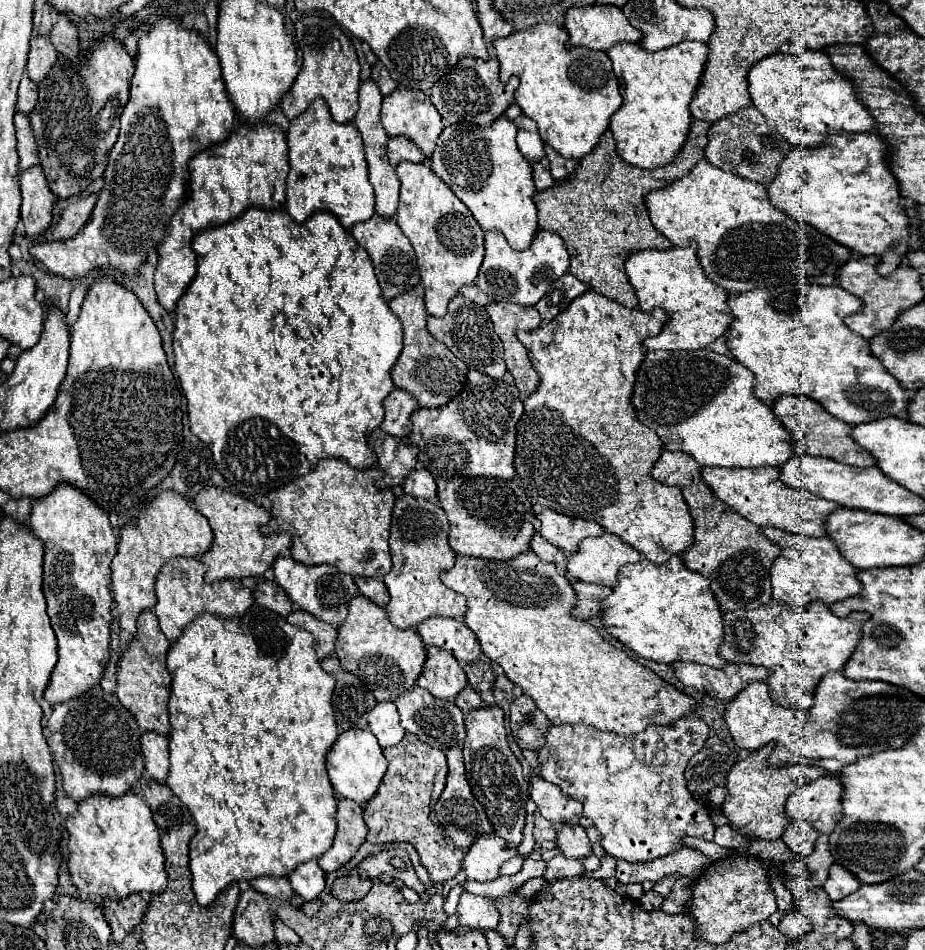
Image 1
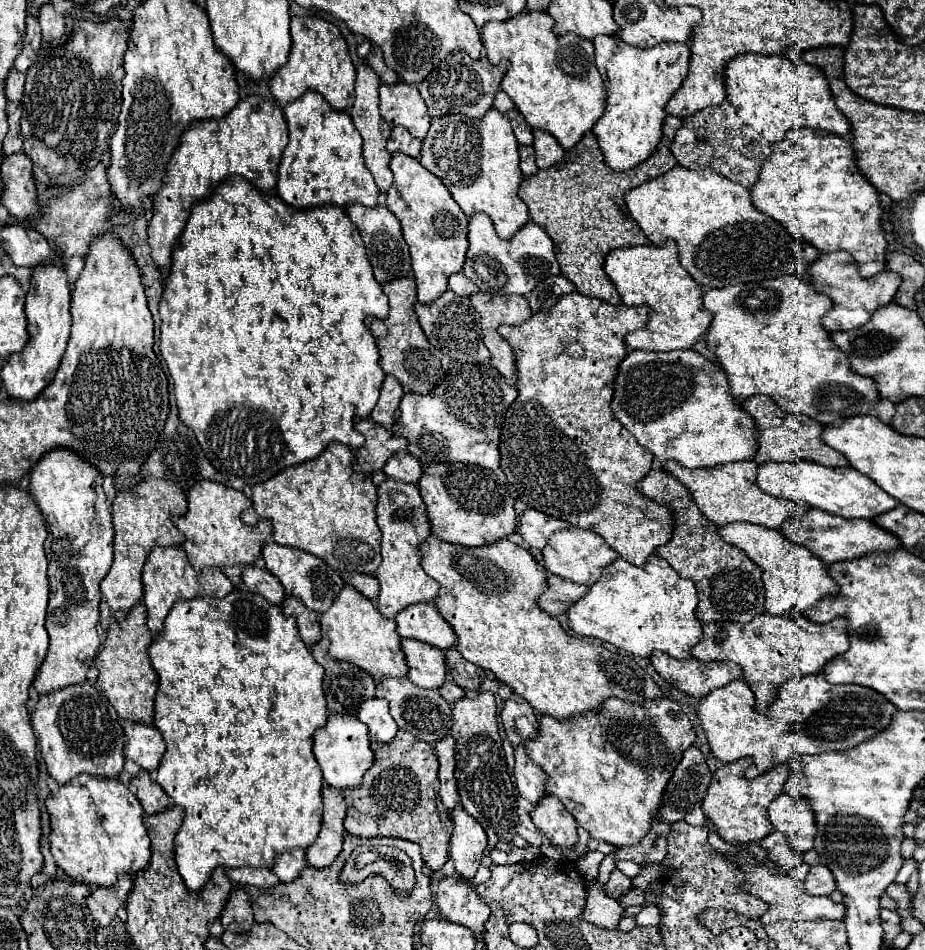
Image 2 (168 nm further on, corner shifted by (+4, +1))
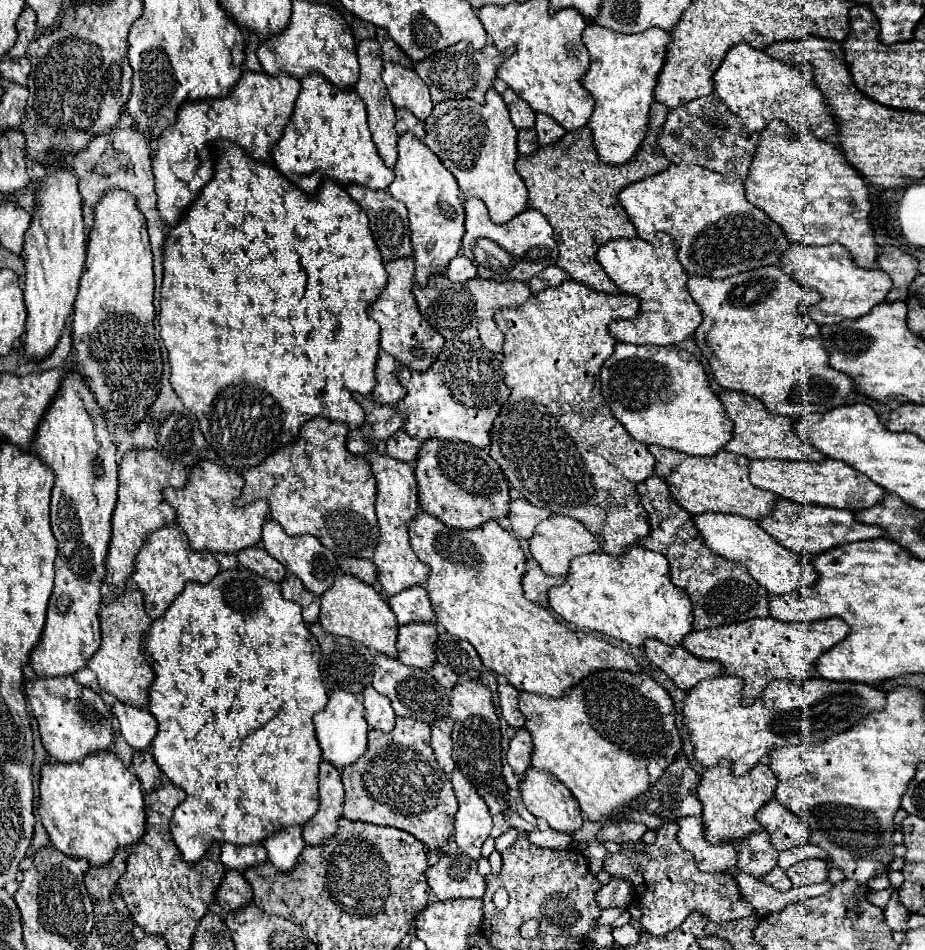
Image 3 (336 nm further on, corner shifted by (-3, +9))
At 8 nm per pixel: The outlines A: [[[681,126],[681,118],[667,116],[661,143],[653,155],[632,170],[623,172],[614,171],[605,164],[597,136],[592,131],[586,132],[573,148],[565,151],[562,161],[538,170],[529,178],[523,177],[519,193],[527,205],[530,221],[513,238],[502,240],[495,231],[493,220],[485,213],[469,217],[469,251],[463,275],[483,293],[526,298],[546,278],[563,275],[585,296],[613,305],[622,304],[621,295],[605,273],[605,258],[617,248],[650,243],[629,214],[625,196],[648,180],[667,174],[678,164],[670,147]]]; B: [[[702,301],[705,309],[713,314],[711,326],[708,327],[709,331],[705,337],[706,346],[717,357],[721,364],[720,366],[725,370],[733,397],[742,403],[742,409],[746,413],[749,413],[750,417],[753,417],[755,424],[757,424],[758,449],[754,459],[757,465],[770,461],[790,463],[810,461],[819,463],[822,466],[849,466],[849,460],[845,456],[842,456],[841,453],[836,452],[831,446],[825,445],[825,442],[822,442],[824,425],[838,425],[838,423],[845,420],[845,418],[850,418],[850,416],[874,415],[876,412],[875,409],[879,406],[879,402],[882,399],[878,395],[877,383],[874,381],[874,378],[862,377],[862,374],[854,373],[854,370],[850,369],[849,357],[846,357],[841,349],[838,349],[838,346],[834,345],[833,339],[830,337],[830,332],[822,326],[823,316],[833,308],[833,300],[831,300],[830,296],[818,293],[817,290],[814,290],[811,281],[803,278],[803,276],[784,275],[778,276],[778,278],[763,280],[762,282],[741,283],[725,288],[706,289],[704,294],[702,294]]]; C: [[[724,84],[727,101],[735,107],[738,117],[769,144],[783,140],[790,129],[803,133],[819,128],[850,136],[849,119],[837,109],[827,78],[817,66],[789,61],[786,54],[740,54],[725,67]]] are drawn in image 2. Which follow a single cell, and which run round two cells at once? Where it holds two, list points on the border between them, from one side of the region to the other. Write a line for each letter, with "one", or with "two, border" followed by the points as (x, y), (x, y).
A: two, border (530, 221), (538, 225), (551, 240), (560, 274)
B: two, border (741, 402), (752, 395), (763, 394), (769, 396), (787, 412), (808, 416), (824, 424)
C: one

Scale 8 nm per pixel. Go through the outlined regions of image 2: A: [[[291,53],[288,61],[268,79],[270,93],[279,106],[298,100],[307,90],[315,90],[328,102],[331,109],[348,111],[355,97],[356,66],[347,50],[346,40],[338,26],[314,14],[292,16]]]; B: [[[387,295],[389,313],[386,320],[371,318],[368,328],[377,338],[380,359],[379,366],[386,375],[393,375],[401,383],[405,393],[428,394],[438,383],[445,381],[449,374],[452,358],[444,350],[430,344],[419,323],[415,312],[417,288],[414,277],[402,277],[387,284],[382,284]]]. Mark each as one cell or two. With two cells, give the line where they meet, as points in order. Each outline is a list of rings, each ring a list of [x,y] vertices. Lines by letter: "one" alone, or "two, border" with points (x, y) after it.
A: one
B: one

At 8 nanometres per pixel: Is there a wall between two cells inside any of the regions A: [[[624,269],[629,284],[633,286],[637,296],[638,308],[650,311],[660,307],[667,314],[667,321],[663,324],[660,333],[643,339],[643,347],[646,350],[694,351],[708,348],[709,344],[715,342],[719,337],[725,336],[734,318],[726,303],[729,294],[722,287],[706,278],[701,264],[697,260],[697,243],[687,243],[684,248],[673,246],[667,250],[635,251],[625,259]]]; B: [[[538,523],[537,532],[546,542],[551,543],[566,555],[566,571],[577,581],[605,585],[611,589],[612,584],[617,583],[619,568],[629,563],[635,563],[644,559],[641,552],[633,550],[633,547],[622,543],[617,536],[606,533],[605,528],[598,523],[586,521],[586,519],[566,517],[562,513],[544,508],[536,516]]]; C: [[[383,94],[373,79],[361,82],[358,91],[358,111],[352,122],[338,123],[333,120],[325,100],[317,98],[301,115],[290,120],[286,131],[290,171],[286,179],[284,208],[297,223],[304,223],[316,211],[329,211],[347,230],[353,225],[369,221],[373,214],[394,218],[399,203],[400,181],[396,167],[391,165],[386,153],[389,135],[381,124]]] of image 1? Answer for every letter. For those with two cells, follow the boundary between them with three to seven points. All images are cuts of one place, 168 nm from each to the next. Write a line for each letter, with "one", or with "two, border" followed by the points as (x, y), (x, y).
A: one
B: two, border (605, 533), (587, 536), (570, 555), (566, 556)
C: two, border (352, 121), (359, 131), (363, 143), (367, 176), (375, 196), (375, 213)

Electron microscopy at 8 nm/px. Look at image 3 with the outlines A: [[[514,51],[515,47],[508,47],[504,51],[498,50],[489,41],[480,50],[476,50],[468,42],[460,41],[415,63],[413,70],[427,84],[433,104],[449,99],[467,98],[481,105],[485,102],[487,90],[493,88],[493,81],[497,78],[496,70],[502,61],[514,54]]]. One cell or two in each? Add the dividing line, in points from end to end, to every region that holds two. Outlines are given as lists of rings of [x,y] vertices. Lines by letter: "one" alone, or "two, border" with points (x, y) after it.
A: one

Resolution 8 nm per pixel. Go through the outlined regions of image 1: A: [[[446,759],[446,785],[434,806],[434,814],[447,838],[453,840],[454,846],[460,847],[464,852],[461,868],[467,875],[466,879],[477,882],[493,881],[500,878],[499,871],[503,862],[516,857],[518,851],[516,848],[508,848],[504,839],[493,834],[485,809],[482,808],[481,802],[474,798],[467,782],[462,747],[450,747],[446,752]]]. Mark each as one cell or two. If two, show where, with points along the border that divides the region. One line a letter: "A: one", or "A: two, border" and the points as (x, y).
A: two, border (492, 834), (482, 831), (472, 841), (466, 852)

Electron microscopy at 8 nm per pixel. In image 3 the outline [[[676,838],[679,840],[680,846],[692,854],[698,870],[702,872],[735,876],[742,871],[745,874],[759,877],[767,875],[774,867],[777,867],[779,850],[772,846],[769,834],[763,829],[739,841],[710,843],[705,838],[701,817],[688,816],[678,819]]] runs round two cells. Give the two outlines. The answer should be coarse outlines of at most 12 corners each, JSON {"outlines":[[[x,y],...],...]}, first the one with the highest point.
{"outlines":[[[701,817],[679,818],[676,838],[698,870],[731,876],[737,841],[708,842]],[[763,829],[737,841],[737,865],[767,875],[779,850]]]}

